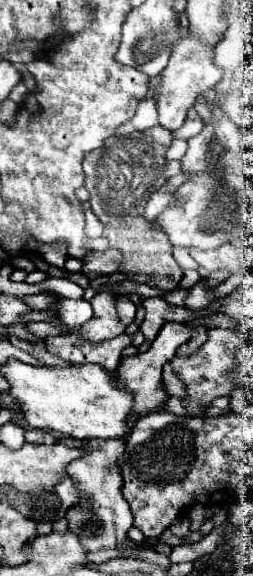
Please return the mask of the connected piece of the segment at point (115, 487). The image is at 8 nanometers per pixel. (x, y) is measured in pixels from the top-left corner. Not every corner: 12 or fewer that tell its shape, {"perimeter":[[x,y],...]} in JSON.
{"perimeter":[[91,439],[67,465],[67,511],[85,551],[141,549],[117,459],[123,439]]}

